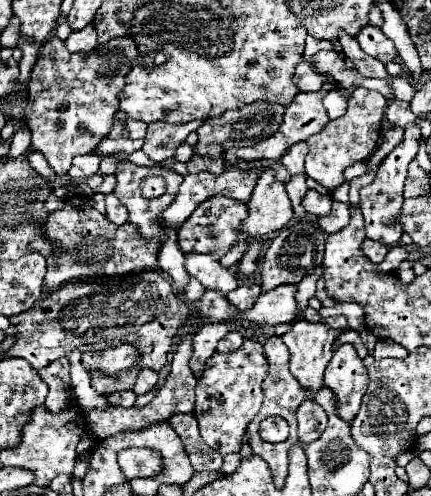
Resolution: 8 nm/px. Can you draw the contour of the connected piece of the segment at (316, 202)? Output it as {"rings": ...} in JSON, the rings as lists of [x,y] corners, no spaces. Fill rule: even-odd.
{"rings":[[[307,189],[305,197],[303,197],[303,207],[307,213],[313,213],[313,215],[327,215],[329,209],[331,209],[331,203],[333,199],[329,195],[319,195],[315,193],[315,189]]]}

